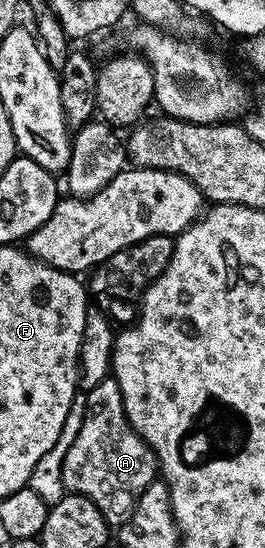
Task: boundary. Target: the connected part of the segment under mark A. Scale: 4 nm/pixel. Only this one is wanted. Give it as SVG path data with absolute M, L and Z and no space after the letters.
M114 378L98 382L98 386L87 389L86 414L82 418L82 430L78 438L70 442L66 458L62 462L62 482L69 493L90 498L109 525L119 526L128 519L139 502L140 495L157 479L158 465L152 447L132 429L132 423L124 409L124 399L120 384Z

